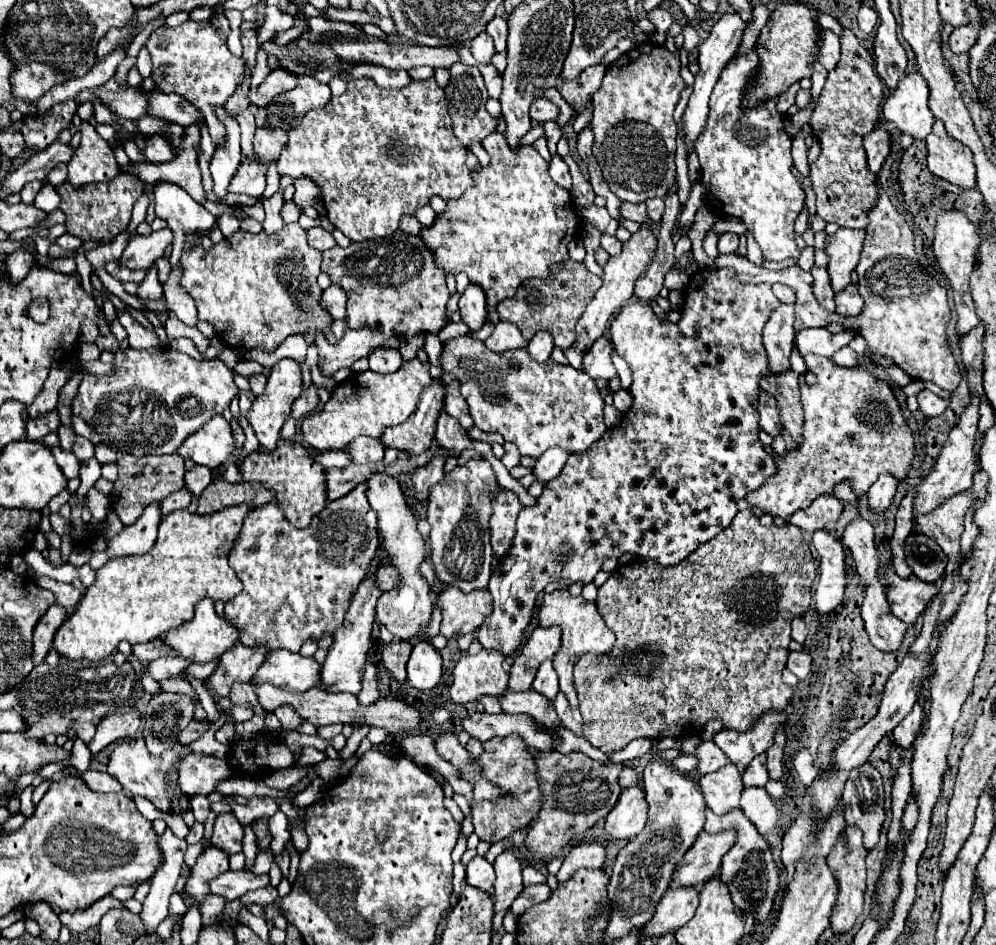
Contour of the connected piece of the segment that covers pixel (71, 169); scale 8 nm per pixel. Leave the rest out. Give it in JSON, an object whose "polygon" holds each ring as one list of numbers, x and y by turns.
{"polygon":[[82,121,80,123,80,145,76,147,72,159,68,161,68,183,78,187,84,183,94,183,94,181,112,181,120,173,120,165,114,159,114,151,118,145,124,145,124,141,136,141,136,137,132,133,124,137,116,135,116,145,112,145,98,135,98,131,94,129,90,121]]}

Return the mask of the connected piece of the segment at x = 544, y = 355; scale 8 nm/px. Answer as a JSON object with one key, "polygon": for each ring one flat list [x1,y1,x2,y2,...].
{"polygon":[[538,331,538,333,528,341,528,345,526,345,526,351,528,351,530,357,536,359,536,361,548,361,552,349,554,349,552,337,550,337,550,333,546,333,546,331]]}

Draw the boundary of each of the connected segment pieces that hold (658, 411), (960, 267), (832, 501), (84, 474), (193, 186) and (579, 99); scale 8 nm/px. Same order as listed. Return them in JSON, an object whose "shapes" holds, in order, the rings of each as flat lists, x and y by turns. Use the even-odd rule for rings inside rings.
{"shapes":[[[698,269,690,277,690,285,684,291,684,305,680,309,678,323,658,319,658,315,652,311,652,308,638,299,628,301,628,305,624,305,620,309,620,313,610,323,608,335,610,335,610,341,612,341,616,353,628,363,628,367,632,371,632,385,628,389,628,393,632,395,632,407,628,413,622,415,620,423,606,429,606,433,590,449,586,449,586,453,572,453,568,457,562,473,544,485,544,491,536,499,536,505,524,507,520,511,520,515,516,519,516,535,512,539,510,551,506,553,506,557,502,557,498,561,498,565,494,567,494,573,490,577,490,583,488,583,488,591,494,599,494,609,484,619,482,627,478,629,478,639,484,649,498,649,506,655,512,655,518,649,518,645,522,641,522,633,532,619,536,595,552,581,570,579,572,583,582,581,586,585,602,569,602,563,606,559,620,559,624,553,634,553,640,559,650,559,650,561,656,561,658,565,664,565,664,567,678,565,698,545,710,541,726,525,730,525,730,521,738,513,738,501,748,491,758,489,758,485,762,485,762,481,766,481,766,477,774,475,776,465,774,465,772,457,768,453,764,453,764,447,758,439,760,425,758,425,758,413,754,413,754,397,758,397,758,389,760,389,758,383,760,383,760,377,766,373,766,365,768,365,768,357,766,357,766,351,762,345,762,329,764,329,770,313,778,305,780,305,780,301,774,297,770,285,738,283,734,273,730,273,730,269]],[[948,211,948,213,942,213,938,217,936,239,934,239,932,249,934,249,934,255,936,255,938,267,944,271,944,275,950,281,954,303,956,303,956,315,958,315,956,331,958,331,958,337,962,337,964,333,968,333,970,329,974,329,980,323,980,319,976,317,974,301,970,297,970,277,972,277,972,273,974,273,976,265,978,265,980,237,976,233,976,227,970,225,970,221,966,219,964,213,960,213,960,211]],[[820,495,816,497,810,507,806,509,798,509,790,519,788,523,796,525,798,529,802,531,808,531,808,533,814,533,818,529,824,529,826,525,834,523,840,513,842,513,842,501,836,499,834,495]],[[88,459,82,461,82,469,80,469,80,487,78,487,78,497,82,499,88,489,94,485,94,481,100,479,100,463,96,459]],[[190,125,184,129,185,135,182,138,184,151,180,157,172,159,170,163,134,163,132,167,122,167,122,171,130,171,138,175,142,181,152,185,158,179,174,181,176,185,184,187,186,193,190,193,198,203,206,199,204,189,202,189,202,177,200,177,200,167,196,161,196,147,200,147,202,135,198,125]],[[592,65,588,69,584,69,578,79,562,81,560,95,572,105,576,115,586,111,586,107,590,105,592,93,600,87,600,81,604,77,604,69,606,69,604,65]]]}

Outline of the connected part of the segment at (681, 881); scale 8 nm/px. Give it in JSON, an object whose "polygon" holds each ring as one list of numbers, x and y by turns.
{"polygon":[[724,831,724,833,700,833,696,837,696,843,684,853,682,861,676,865,674,873,672,873,672,883,670,885,678,885,678,887,698,887,702,883,706,883,710,877,714,877,718,873,720,867,720,859,722,855,734,845,734,831]]}

